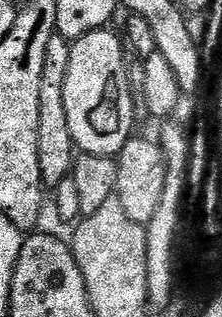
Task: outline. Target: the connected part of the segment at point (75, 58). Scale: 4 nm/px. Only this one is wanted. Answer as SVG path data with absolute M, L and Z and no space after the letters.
M111 30L90 32L72 43L69 74L65 74L65 114L69 117L69 134L73 134L73 142L80 153L118 157L125 142L131 139L131 127L136 127L137 124L134 102L126 81L122 42L118 35L114 36L111 33Z

